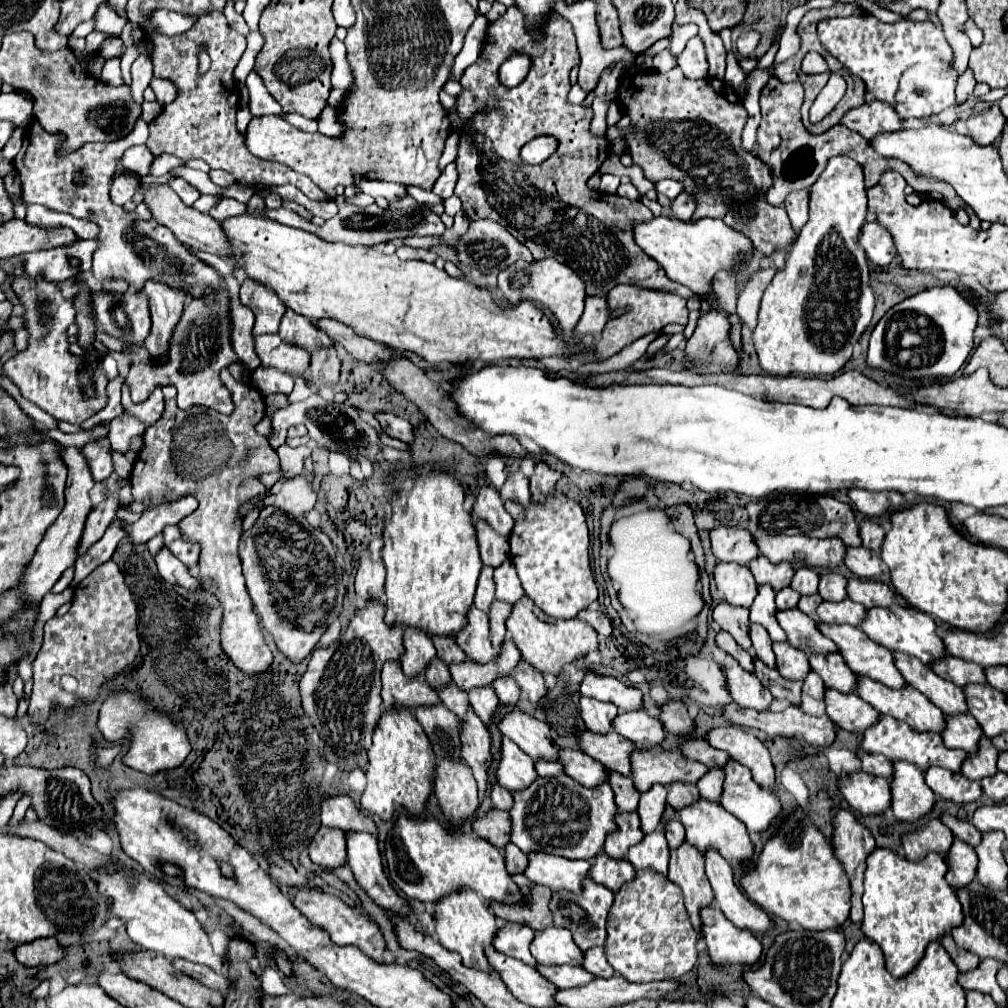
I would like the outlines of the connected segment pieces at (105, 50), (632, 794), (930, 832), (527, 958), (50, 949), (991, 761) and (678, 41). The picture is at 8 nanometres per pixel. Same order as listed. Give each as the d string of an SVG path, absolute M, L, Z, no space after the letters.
M108 38L103 43L99 55L104 58L121 57L125 52L125 46L121 38Z
M611 773L611 789L615 793L615 803L621 811L637 811L639 807L639 799L641 799L641 793L635 789L635 783L631 781L631 777L625 777L625 775L619 775L619 773Z
M931 819L923 829L903 837L903 849L909 861L921 861L929 853L939 853L941 857L947 857L953 841L953 833L939 819Z
M505 923L503 929L497 931L497 937L493 941L493 947L509 957L521 959L531 967L537 967L537 961L533 959L529 945L535 937L535 931L531 931L527 925L521 923Z
M37 939L31 943L23 943L15 947L15 957L25 967L35 965L51 965L63 957L63 949L55 943L55 939Z
M985 737L979 753L967 757L967 763L963 763L961 773L969 781L981 781L983 777L993 777L999 771L997 769L997 755L999 755L999 751L991 745L991 739Z
M673 25L671 53L679 55L685 49L685 43L695 35L697 35L697 25Z

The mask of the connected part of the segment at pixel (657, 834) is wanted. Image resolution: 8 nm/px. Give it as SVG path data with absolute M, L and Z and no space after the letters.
M659 827L659 831L653 831L651 835L645 835L643 843L637 843L635 847L631 847L627 857L629 857L627 861L637 871L651 869L651 871L657 871L661 875L667 875L667 865L669 865L671 851L667 847L663 827Z

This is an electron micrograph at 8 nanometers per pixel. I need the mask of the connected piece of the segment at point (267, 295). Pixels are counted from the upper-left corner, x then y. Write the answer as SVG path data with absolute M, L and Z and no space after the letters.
M245 279L241 285L241 303L249 307L255 313L255 325L253 325L253 335L263 335L263 333L277 333L279 323L283 319L285 307L275 299L273 291L267 291L261 283L255 283L253 279Z

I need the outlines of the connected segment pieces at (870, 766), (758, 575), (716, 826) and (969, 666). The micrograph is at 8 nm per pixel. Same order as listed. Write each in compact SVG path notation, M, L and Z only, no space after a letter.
M857 751L857 753L861 757L861 761L863 761L863 771L865 773L873 773L873 775L885 777L889 781L893 779L895 769L893 769L893 765L891 765L889 759L883 759L881 755L867 755L865 751Z
M763 555L753 559L749 563L749 569L751 569L757 585L771 585L775 593L789 587L793 581L793 575L795 575L795 569L791 567L791 563L773 565Z
M701 799L699 803L679 811L679 819L687 831L687 843L691 843L695 849L699 849L701 855L705 855L709 849L715 849L727 861L737 861L741 865L751 863L751 859L755 855L755 847L749 839L745 825L739 819L735 819L729 811L725 811L719 803L707 803L705 799Z
M945 655L943 659L939 659L939 663L935 663L935 667L931 667L939 677L955 683L957 687L965 687L969 683L987 683L985 679L985 671L975 665L975 663L967 663L963 659L955 659L953 655Z

